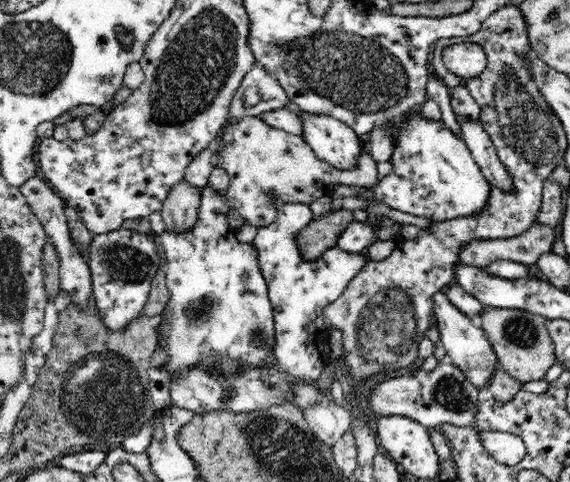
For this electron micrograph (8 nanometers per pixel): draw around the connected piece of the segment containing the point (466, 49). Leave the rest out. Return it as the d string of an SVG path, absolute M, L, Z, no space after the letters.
M470 41L447 46L443 50L442 59L444 66L450 72L453 72L457 77L461 77L461 82L483 74L483 70L487 68L484 48Z

